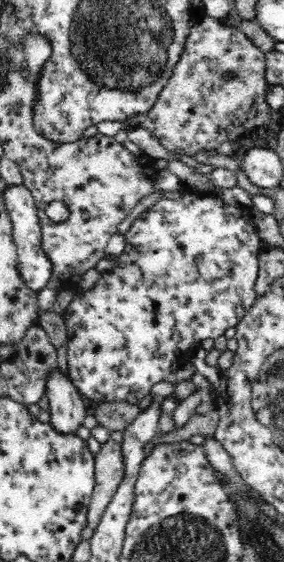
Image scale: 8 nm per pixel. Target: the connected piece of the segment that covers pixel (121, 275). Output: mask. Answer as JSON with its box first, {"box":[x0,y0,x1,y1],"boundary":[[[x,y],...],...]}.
{"box":[62,189,265,405],"boundary":[[[186,189],[163,191],[160,197],[152,206],[143,210],[130,223],[130,229],[123,234],[125,247],[118,256],[116,269],[101,273],[95,285],[89,290],[79,292],[79,295],[62,312],[68,336],[68,377],[87,402],[125,401],[138,405],[147,394],[150,394],[150,389],[156,383],[173,379],[182,352],[188,352],[188,348],[194,348],[198,342],[208,340],[208,338],[216,339],[222,336],[228,328],[235,327],[258,298],[255,284],[259,275],[261,254],[265,247],[264,241],[258,234],[258,229],[255,228],[251,208],[226,204],[217,194],[201,194]]]}

